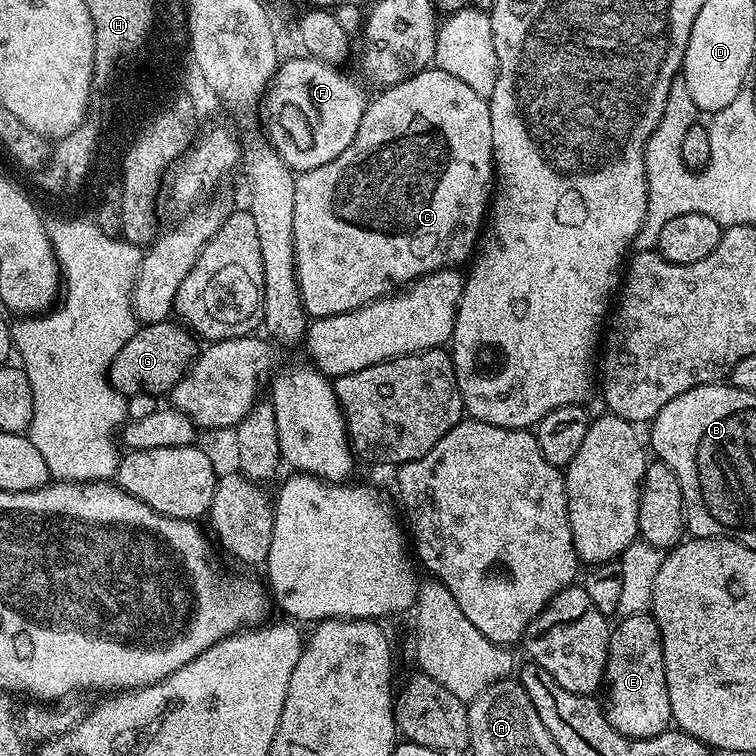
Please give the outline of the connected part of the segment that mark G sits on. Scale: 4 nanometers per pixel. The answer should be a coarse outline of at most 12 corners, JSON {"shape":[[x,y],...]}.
{"shape":[[172,318],[137,327],[108,368],[112,388],[163,397],[196,359]]}

